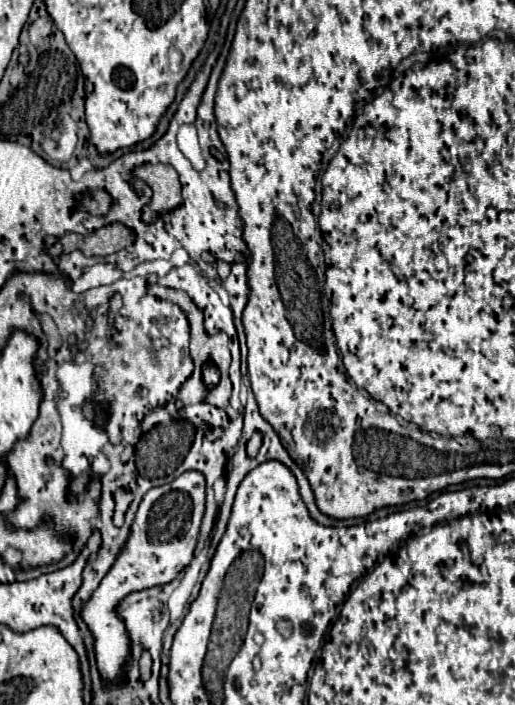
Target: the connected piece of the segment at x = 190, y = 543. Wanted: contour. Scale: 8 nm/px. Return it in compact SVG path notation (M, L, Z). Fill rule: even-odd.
M186 471L172 483L152 487L144 495L136 511L132 533L126 541L124 551L118 555L110 573L102 579L98 589L92 593L90 601L84 605L82 619L94 633L96 661L100 675L106 681L114 683L124 681L124 663L130 655L130 639L114 607L132 591L170 583L184 567L190 565L200 531L200 521L204 515L204 499L206 499L206 479L200 471Z

